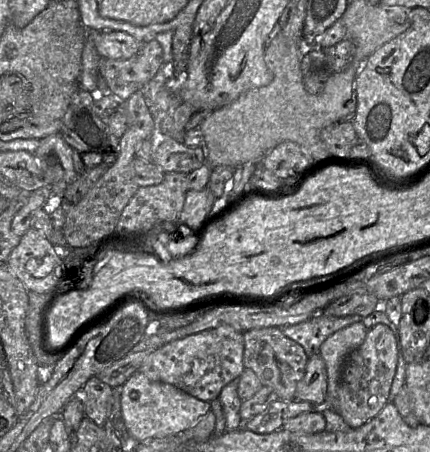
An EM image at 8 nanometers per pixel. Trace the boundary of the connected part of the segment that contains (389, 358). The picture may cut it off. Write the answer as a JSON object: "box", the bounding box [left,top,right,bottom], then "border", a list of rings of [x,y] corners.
{"box":[335,324,397,429],"border":[[[377,324],[367,331],[363,343],[344,361],[336,391],[335,412],[355,429],[374,418],[388,402],[388,395],[397,365],[397,344],[390,328]]]}

